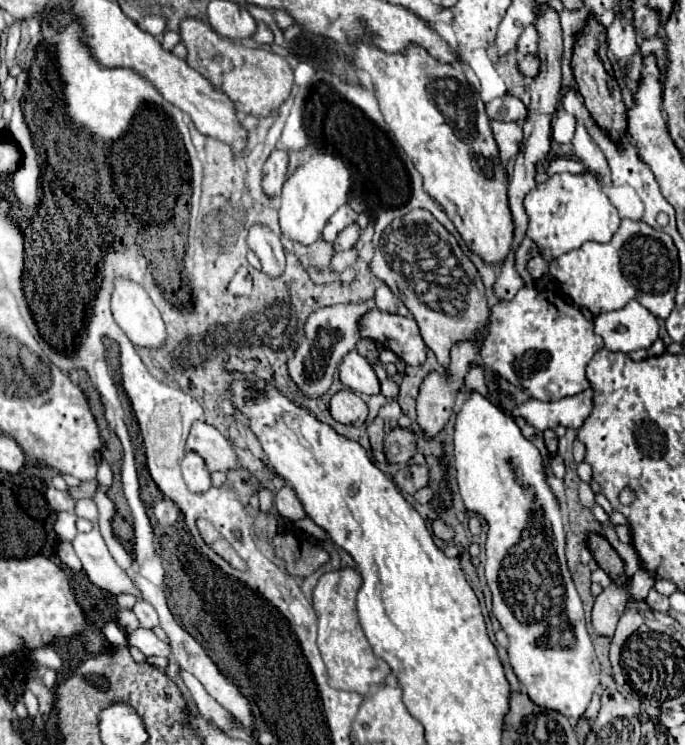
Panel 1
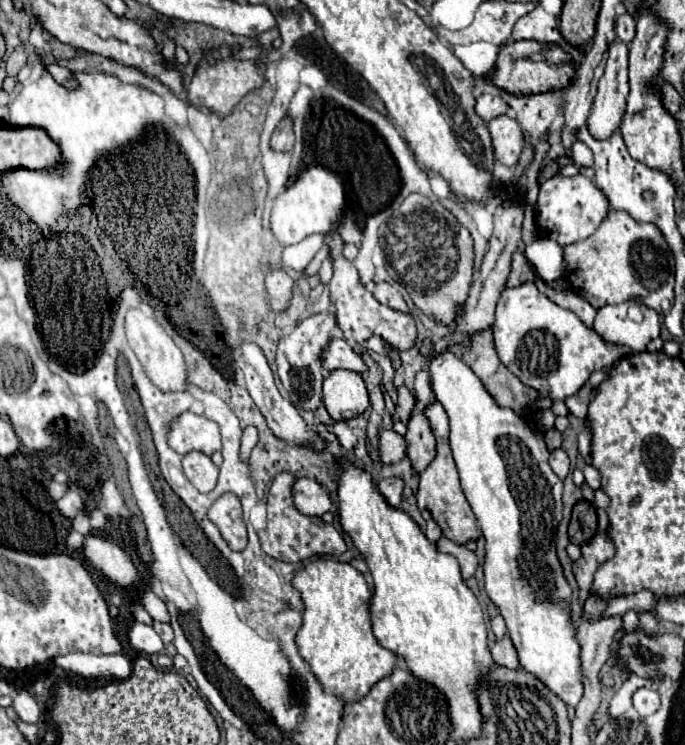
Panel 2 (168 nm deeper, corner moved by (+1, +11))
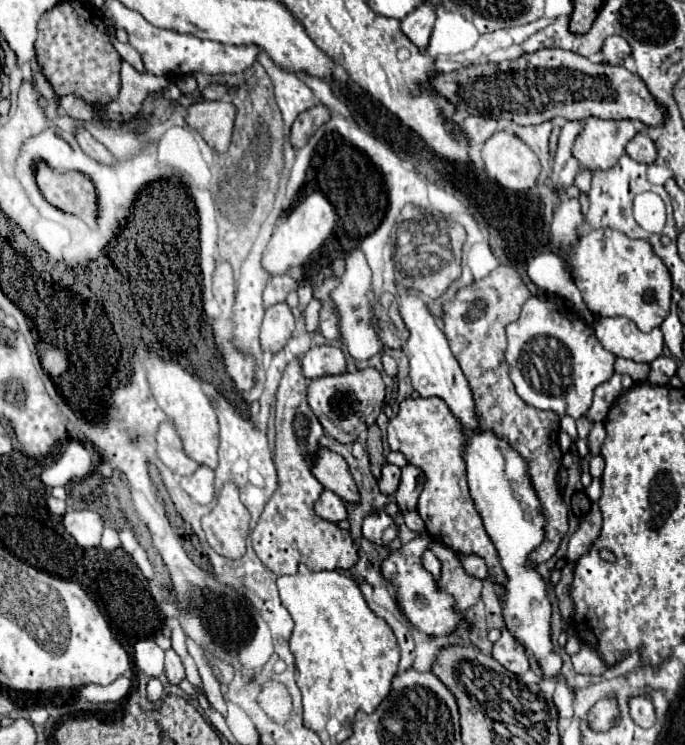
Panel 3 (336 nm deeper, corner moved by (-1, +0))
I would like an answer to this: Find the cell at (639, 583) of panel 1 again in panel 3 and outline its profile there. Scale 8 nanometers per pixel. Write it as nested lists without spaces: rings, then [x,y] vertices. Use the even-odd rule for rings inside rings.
[[[634,695],[634,697],[630,697],[628,705],[630,705],[630,717],[634,719],[636,725],[640,725],[644,729],[654,725],[656,713],[654,713],[654,705],[652,705],[652,701],[648,697]]]

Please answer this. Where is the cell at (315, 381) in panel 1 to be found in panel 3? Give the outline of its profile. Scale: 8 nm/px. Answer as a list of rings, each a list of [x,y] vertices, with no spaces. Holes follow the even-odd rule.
[[[300,359],[288,363],[278,393],[276,393],[276,469],[278,469],[278,489],[262,511],[254,531],[252,547],[260,561],[276,575],[294,575],[298,565],[304,563],[312,571],[334,571],[350,569],[356,563],[354,541],[348,531],[338,525],[320,519],[314,513],[314,501],[320,497],[324,487],[310,471],[310,461],[318,449],[318,439],[324,433],[324,427],[318,423],[318,417],[310,411],[306,403],[306,387],[310,379],[302,375]]]

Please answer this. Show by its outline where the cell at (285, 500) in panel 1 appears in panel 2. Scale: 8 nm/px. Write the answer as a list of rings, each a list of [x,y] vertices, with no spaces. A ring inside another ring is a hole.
[[[298,478],[294,488],[294,504],[308,516],[322,516],[332,510],[332,498],[328,490],[310,478]]]

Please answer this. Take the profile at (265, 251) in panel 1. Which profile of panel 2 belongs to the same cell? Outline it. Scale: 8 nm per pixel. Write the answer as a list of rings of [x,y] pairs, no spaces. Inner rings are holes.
[[[272,268],[266,274],[266,292],[270,298],[270,306],[274,312],[284,312],[290,306],[290,298],[292,298],[292,288],[294,288],[294,280],[292,276],[288,276],[284,270]]]

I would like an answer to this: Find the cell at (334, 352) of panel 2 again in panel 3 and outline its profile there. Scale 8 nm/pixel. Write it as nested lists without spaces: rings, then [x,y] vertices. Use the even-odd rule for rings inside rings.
[[[334,345],[312,347],[302,357],[302,373],[308,379],[318,379],[322,375],[340,375],[346,371],[346,353]]]

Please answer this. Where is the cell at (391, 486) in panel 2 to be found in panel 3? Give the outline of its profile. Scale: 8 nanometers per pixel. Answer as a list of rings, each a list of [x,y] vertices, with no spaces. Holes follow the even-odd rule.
[[[378,511],[378,513],[372,513],[364,519],[364,525],[362,525],[362,535],[366,539],[370,539],[372,543],[378,543],[378,545],[388,545],[390,541],[396,539],[398,535],[398,527],[396,527],[396,521],[384,513],[384,511]]]

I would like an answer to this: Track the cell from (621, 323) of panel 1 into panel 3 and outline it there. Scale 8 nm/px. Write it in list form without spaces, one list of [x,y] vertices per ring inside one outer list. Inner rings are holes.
[[[626,317],[600,319],[594,325],[594,331],[606,351],[636,363],[652,363],[664,347],[662,331],[658,327],[650,333],[644,333]]]

